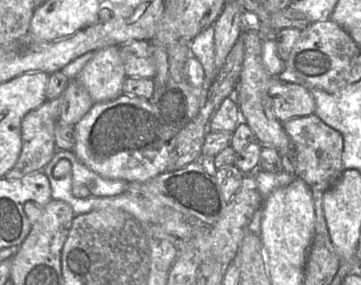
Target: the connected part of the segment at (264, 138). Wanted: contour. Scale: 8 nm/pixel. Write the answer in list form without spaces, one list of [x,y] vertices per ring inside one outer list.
[[[244,30],[243,42],[244,59],[241,66],[242,71],[233,95],[239,107],[242,122],[245,122],[251,128],[258,142],[263,146],[269,146],[275,149],[283,157],[282,160],[284,161],[284,167],[287,173],[292,174],[293,172],[297,178],[304,181],[312,190],[323,192],[329,189],[345,170],[342,162],[344,146],[342,135],[326,125],[315,113],[293,118],[284,123],[278,121],[266,105],[266,100],[264,100],[264,85],[270,81],[271,76],[261,62],[261,35],[257,30]]]

